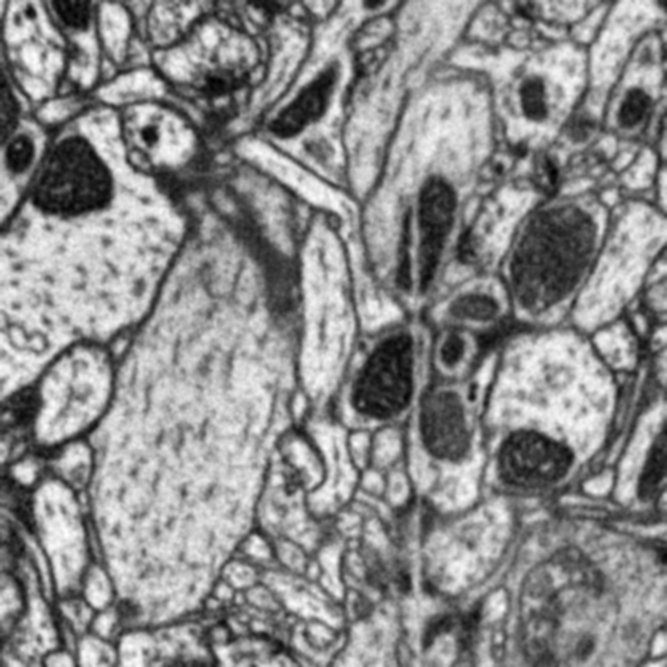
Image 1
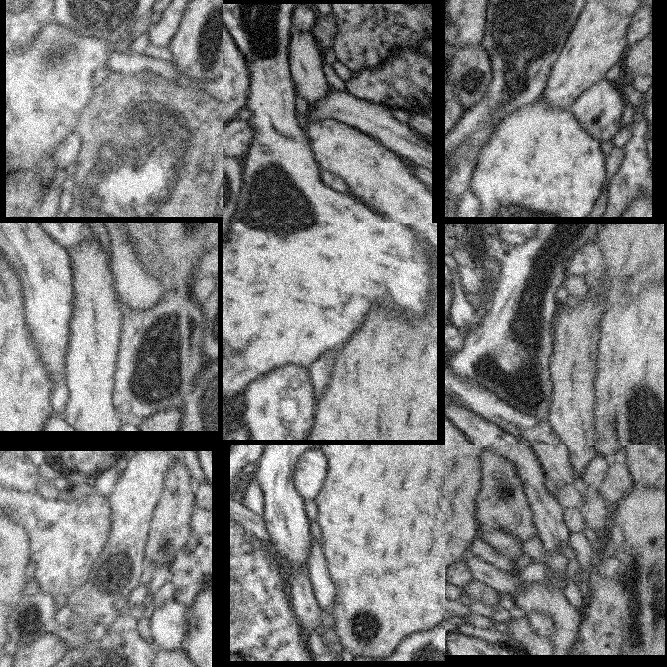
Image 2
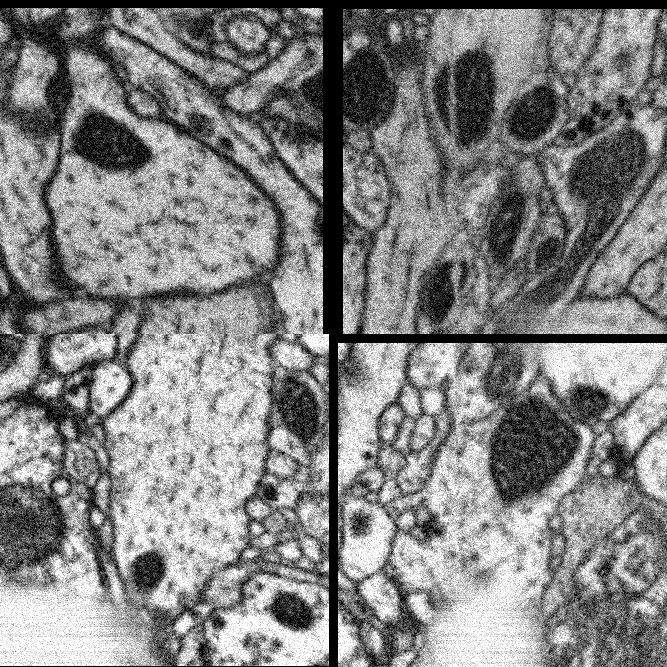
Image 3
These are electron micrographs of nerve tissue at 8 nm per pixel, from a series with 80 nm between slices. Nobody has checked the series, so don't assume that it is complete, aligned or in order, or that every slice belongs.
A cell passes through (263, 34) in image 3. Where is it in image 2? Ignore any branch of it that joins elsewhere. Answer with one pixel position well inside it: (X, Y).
(410, 79)

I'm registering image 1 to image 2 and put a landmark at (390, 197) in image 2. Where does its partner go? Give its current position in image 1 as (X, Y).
(193, 180)

